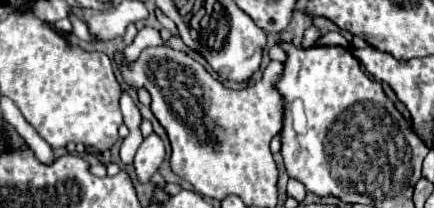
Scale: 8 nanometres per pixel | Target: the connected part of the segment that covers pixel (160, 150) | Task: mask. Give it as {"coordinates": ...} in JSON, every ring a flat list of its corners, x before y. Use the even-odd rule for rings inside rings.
{"coordinates":[[153,132,149,138,143,140,143,144,139,146,139,150,135,154,135,174,141,184,151,180,151,176,161,166,163,156,165,156,165,146,163,146,161,138]]}

